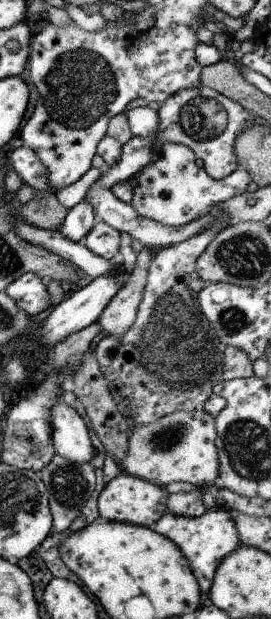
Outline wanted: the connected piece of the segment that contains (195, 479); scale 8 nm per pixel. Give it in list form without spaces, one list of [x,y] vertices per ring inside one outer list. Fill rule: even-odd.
[[[202,408],[176,411],[155,423],[132,427],[123,467],[128,474],[158,486],[187,482],[199,489],[213,488],[219,479],[215,420]]]

